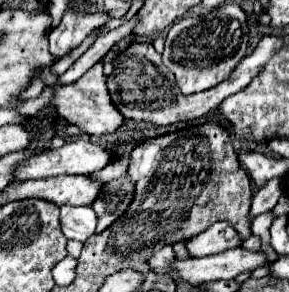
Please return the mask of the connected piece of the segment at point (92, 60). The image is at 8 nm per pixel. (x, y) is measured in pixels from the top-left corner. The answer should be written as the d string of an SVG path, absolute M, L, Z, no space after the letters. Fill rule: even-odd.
M132 16L132 20L128 20L128 22L124 22L122 26L118 26L116 30L110 30L110 32L106 32L104 36L100 36L82 56L80 56L80 60L66 72L66 74L62 74L62 84L70 84L70 82L76 82L82 74L86 74L96 62L100 62L120 40L124 40L126 36L130 36L132 34L132 30L134 30L134 26L136 26L136 16Z

